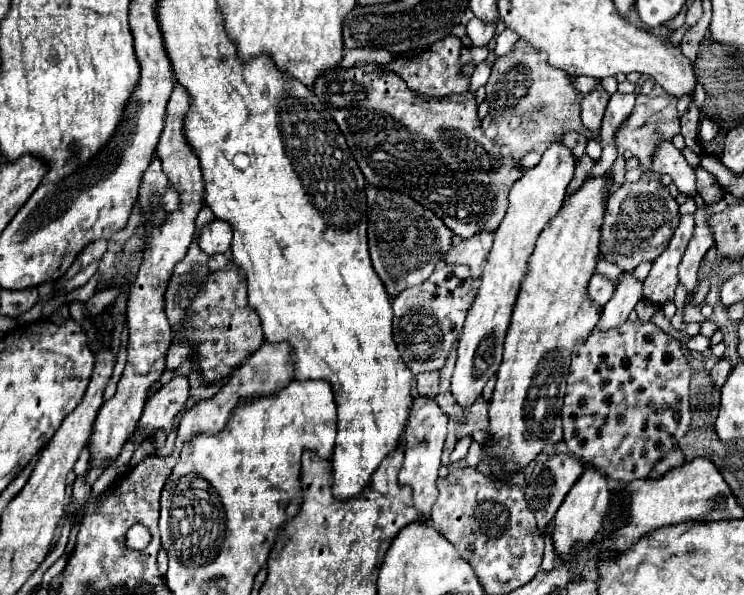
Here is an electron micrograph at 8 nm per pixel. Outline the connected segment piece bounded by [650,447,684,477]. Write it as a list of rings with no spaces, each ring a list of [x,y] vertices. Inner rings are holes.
[[[676,447],[676,449],[672,449],[658,465],[656,465],[656,469],[650,473],[650,477],[660,477],[660,475],[664,475],[670,467],[678,467],[678,465],[682,465],[684,463],[684,455],[682,455],[682,451]]]

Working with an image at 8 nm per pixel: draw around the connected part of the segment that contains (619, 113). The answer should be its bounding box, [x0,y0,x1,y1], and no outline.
[588,91,636,179]

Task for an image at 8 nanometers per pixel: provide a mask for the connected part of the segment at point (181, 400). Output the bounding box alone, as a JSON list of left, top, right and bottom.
[138,375,190,435]

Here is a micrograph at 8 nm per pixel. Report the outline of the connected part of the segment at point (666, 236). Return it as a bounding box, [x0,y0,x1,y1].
[600,179,678,273]

